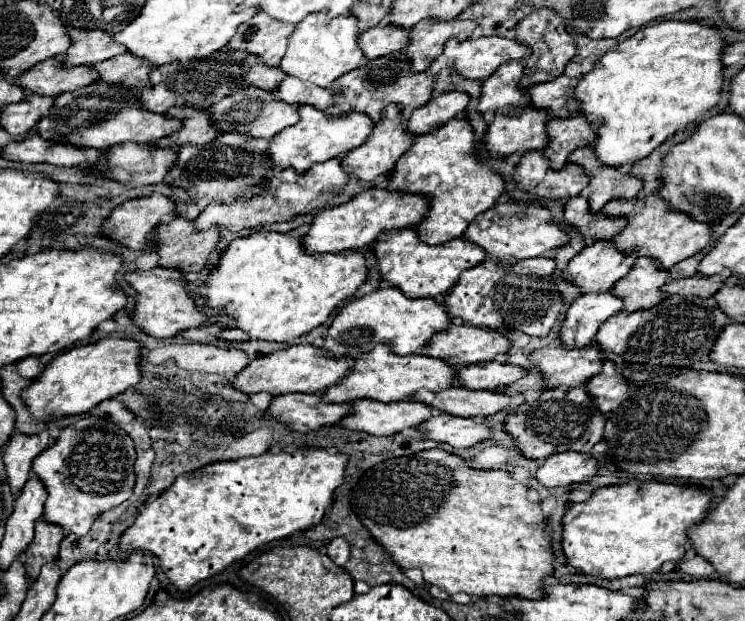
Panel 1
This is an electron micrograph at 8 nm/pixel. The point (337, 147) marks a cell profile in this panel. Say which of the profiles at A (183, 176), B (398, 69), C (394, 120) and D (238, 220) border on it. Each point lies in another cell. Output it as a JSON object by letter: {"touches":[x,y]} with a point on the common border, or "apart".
{"A":{"touches":[266,157]},"B":{"touches":[349,113]},"C":{"touches":[360,143]},"D":{"touches":[308,169]}}

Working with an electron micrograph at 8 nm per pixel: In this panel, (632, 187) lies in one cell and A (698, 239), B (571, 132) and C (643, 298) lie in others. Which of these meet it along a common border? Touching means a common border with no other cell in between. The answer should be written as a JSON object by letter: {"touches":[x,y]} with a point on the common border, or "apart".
{"A":{"touches":[616,200]},"B":{"touches":[576,149]},"C":"apart"}

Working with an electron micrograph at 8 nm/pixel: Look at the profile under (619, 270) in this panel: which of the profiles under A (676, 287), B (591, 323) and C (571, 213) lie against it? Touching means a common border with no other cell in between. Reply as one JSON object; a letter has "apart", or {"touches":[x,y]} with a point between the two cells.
{"A":"apart","B":{"touches":[595,292]},"C":{"touches":[599,240]}}

